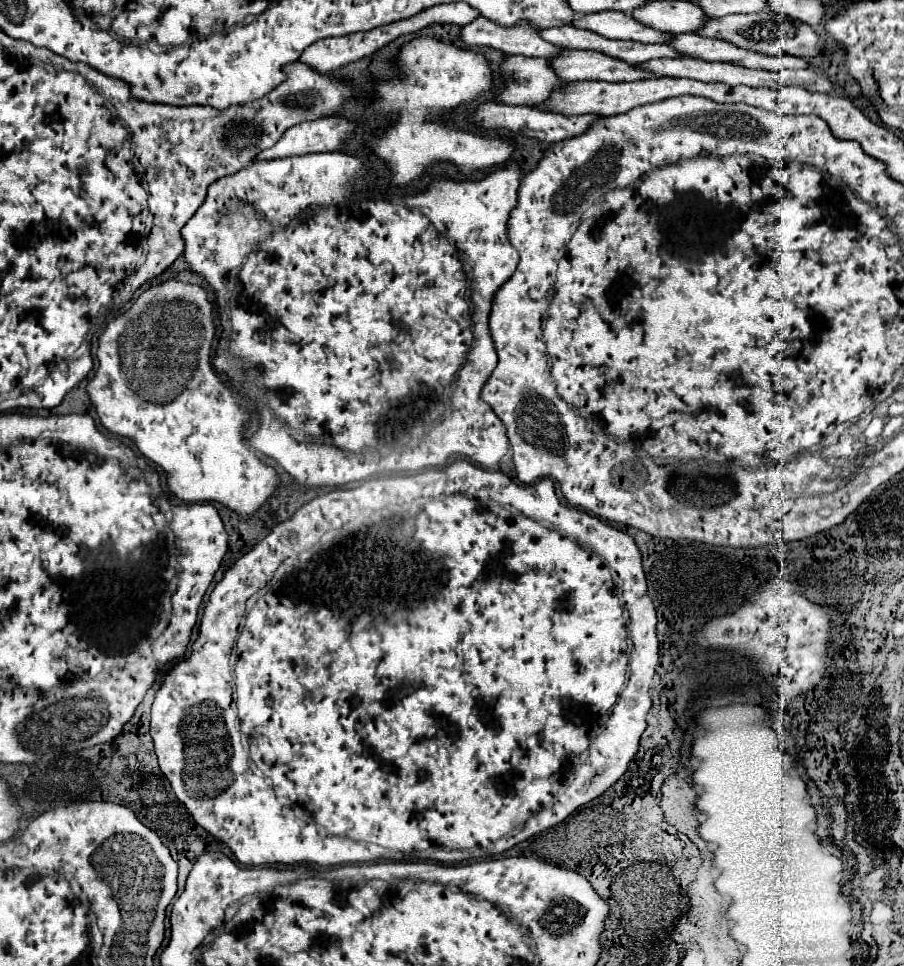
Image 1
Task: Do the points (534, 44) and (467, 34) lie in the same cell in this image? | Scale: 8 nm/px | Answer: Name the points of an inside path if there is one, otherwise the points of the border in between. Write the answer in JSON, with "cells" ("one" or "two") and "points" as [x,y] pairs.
{"cells":"one","points":[[534,43],[496,37]]}

